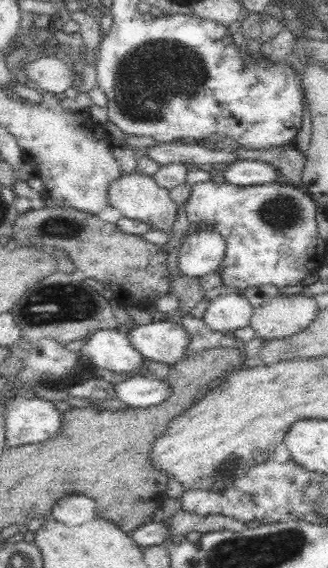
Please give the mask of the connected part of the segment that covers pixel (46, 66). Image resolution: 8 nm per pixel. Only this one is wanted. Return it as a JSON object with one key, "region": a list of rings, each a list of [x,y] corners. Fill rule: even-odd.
{"region":[[[55,56],[40,57],[23,66],[19,62],[18,67],[18,70],[26,73],[28,81],[36,83],[42,92],[52,92],[61,96],[64,90],[77,84],[74,72]]]}

